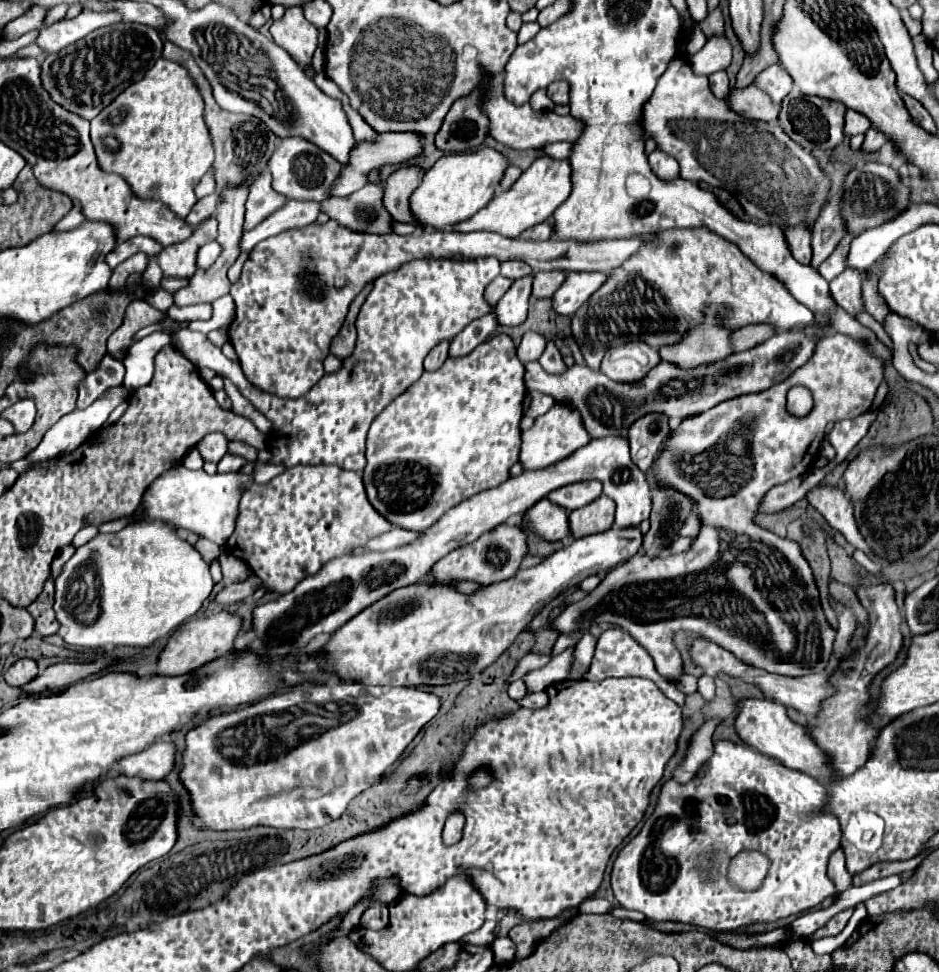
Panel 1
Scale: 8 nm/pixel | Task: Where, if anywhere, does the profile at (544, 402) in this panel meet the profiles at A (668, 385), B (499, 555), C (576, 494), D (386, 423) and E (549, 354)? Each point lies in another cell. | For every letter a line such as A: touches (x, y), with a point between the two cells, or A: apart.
A: touches (543, 392)
B: apart
C: apart
D: touches (523, 402)
E: apart

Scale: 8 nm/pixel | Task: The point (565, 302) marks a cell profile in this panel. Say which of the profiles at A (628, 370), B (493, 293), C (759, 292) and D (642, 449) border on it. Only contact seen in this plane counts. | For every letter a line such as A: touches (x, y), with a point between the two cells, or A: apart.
A: apart
B: apart
C: touches (589, 296)
D: apart

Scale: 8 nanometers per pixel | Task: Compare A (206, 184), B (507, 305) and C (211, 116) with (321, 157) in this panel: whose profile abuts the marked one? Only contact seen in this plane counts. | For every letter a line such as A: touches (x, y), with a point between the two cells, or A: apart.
A: apart
B: apart
C: touches (272, 153)

